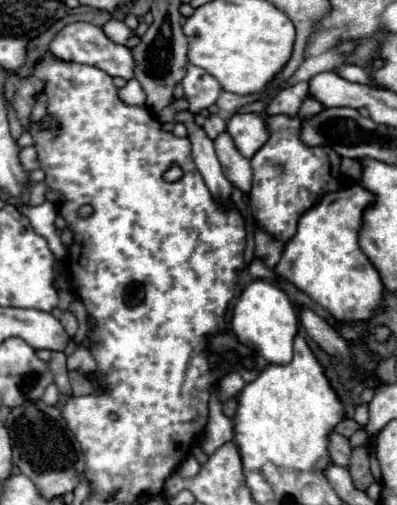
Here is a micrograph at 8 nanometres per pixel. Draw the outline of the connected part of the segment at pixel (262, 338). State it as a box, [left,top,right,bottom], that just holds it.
[232,279,298,365]

